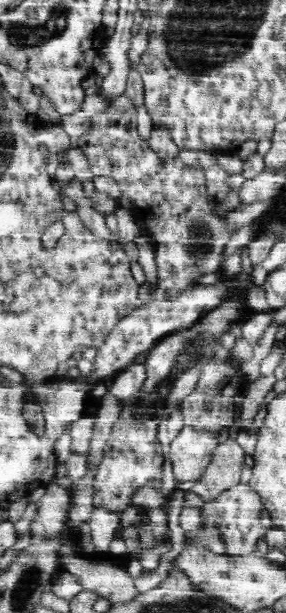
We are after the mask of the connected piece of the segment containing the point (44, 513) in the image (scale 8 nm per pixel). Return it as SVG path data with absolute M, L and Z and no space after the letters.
M53 479L46 486L44 496L37 502L38 516L31 526L32 534L36 538L49 537L57 533L70 510L72 496L71 488L60 484L58 479Z

